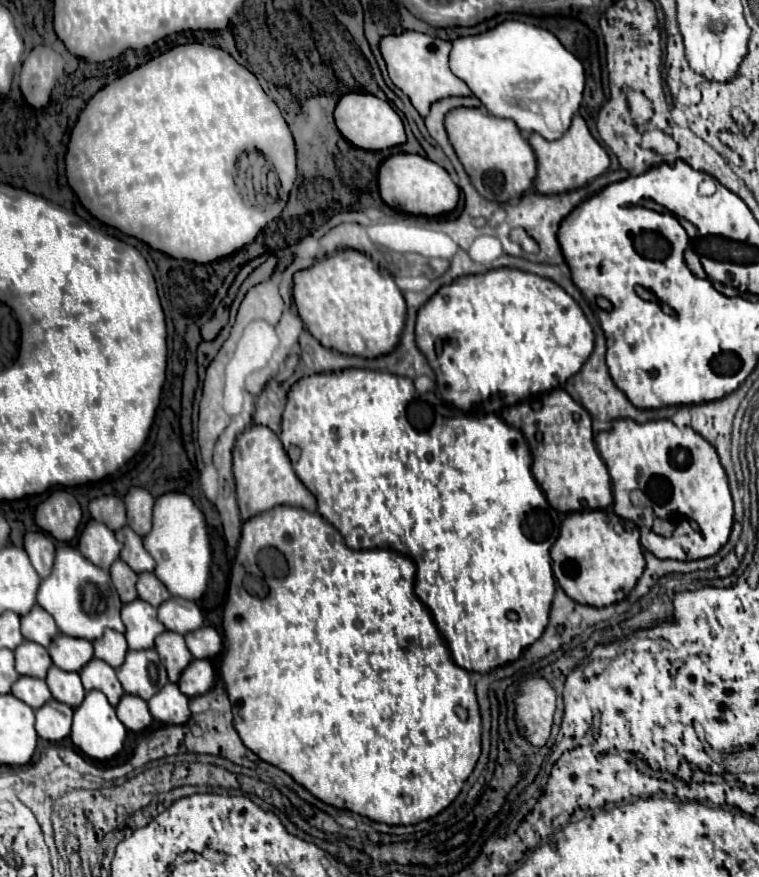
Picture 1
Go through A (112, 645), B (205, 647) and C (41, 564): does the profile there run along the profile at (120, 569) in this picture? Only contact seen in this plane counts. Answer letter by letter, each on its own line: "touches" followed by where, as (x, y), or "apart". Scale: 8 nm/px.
A: apart
B: apart
C: apart

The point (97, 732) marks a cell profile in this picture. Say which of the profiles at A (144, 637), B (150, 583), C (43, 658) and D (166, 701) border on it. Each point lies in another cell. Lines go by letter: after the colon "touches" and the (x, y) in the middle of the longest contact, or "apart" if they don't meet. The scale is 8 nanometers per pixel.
A: apart
B: apart
C: apart
D: apart

